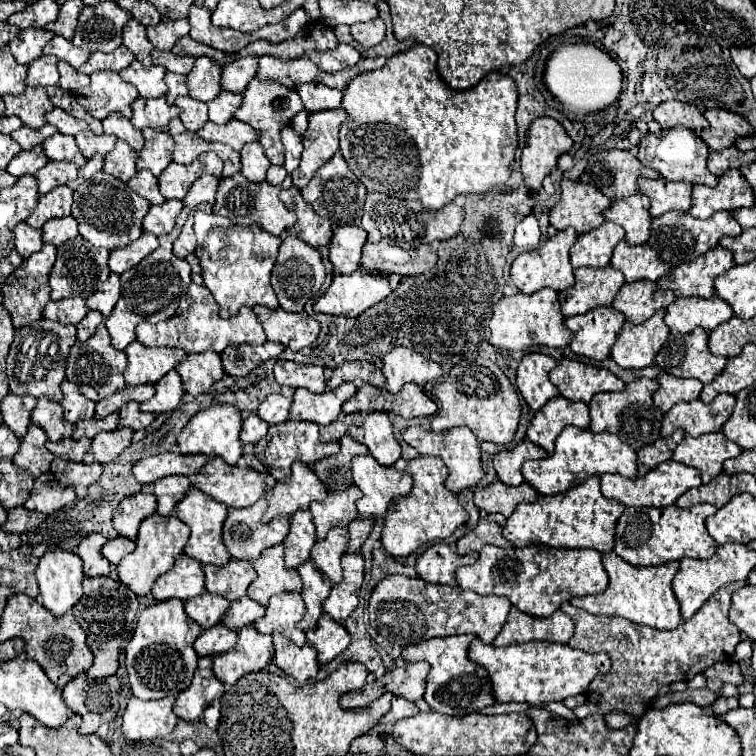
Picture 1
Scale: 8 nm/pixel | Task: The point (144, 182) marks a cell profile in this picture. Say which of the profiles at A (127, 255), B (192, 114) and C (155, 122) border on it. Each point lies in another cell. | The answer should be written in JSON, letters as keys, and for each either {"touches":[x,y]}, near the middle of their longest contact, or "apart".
{"A":"apart","B":"apart","C":"apart"}

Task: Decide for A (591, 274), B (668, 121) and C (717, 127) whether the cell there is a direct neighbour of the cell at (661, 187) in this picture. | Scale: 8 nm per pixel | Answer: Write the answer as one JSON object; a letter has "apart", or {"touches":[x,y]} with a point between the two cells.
{"A":"apart","B":"apart","C":"apart"}

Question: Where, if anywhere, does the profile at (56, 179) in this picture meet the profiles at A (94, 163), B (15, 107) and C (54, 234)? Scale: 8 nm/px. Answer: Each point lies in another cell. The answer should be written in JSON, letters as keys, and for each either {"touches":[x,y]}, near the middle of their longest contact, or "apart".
{"A":{"touches":[73,179]},"B":"apart","C":"apart"}

